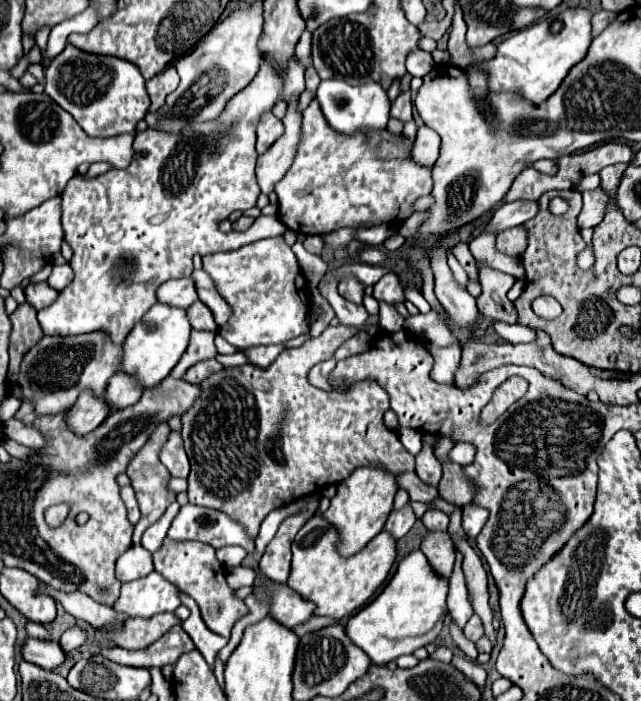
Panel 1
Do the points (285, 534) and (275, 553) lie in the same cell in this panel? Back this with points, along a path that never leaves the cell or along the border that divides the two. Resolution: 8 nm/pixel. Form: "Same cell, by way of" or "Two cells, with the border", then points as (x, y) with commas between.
Same cell, by way of (277, 543)

